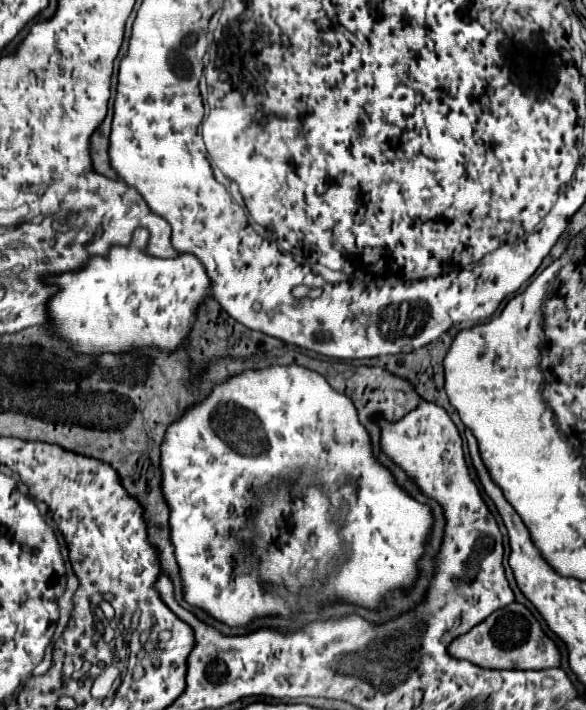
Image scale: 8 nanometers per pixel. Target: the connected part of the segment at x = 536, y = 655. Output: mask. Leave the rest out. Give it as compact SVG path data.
M510 603L508 607L494 611L472 631L454 639L450 655L468 659L486 669L552 669L560 667L562 659L558 645L544 633L540 617L534 617L522 603Z

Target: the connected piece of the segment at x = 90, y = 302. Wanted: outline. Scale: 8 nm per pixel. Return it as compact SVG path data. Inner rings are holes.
M136 229L134 237L132 237L132 243L130 247L112 247L108 257L92 257L88 261L88 265L84 269L80 269L78 273L64 273L60 277L52 277L48 279L50 283L56 283L60 285L60 291L50 299L48 303L48 309L50 309L50 321L54 323L54 331L64 339L64 341L70 341L74 345L76 351L80 353L102 353L102 351L116 351L116 353L122 353L122 351L130 351L134 347L160 347L160 349L166 349L166 351L174 351L180 341L188 335L190 331L190 319L194 319L196 315L196 307L200 305L200 299L206 299L210 295L210 279L202 267L202 263L192 257L192 255L180 255L176 259L158 259L158 257L150 257L144 253L144 247L148 243L148 231L144 229Z

